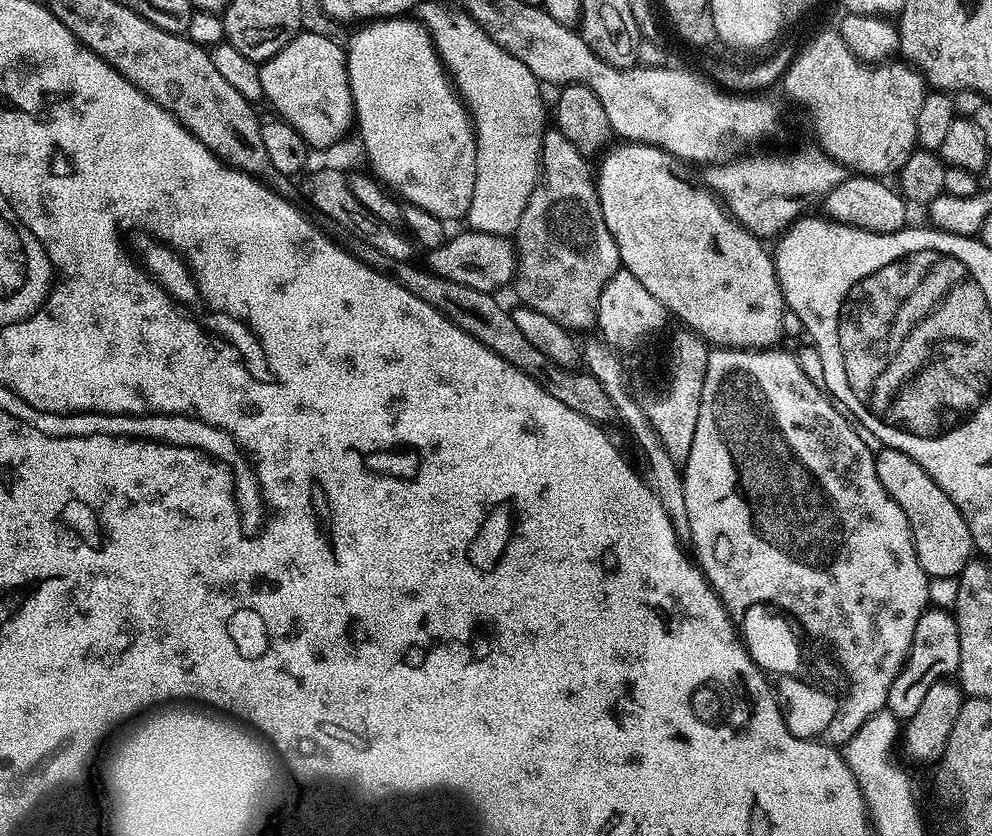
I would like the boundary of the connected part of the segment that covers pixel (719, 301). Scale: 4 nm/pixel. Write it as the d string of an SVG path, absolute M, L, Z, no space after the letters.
M620 142L617 145L599 157L600 168L598 164L595 177L602 218L606 218L606 230L610 230L618 246L621 265L675 319L677 316L685 329L695 332L709 345L718 348L779 345L784 336L782 318L786 305L776 277L776 262L773 253L764 249L765 241L747 232L711 188L703 183L691 184L693 169L685 161L656 144Z

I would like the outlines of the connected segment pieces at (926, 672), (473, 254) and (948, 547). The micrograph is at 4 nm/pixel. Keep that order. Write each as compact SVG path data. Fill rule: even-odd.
M929 607L922 618L918 618L918 626L914 626L914 642L898 678L894 678L894 686L890 686L887 711L893 712L902 722L908 721L922 706L922 698L926 698L930 686L951 677L957 666L958 626L955 615L942 608Z
M463 230L457 236L449 235L444 244L427 253L427 267L442 279L450 279L462 286L473 287L474 290L484 291L491 294L499 293L499 288L504 288L508 283L515 281L518 276L518 253L515 243L509 237L495 236L489 232L475 230Z
M885 447L879 451L875 453L878 482L882 482L886 494L890 494L890 498L902 506L902 514L906 514L922 570L929 578L959 576L974 556L972 535L966 518L962 518L958 506L946 498L946 490L942 490L942 486L938 486L938 482L934 482L934 478L930 478L930 474L926 474L926 470L922 470L914 458L910 458L910 454Z

